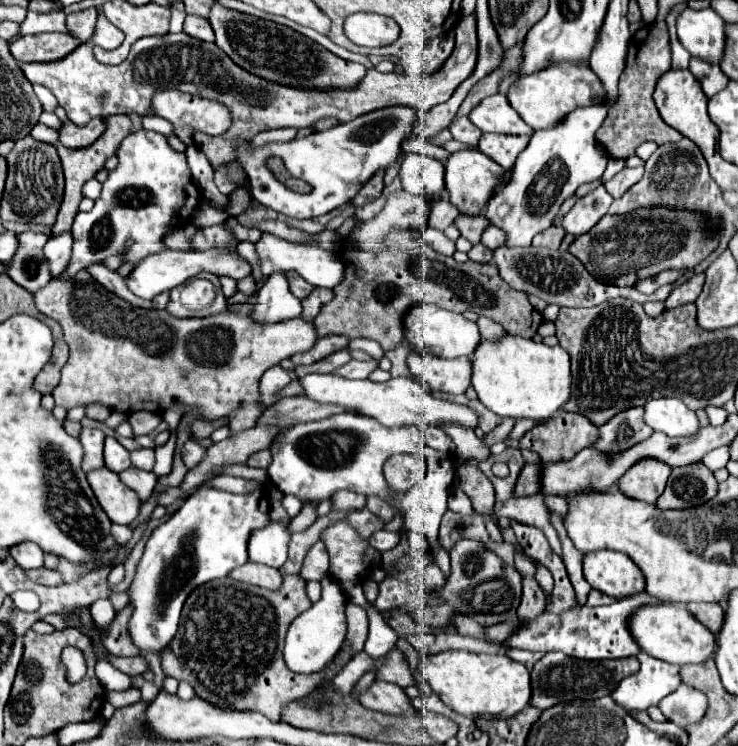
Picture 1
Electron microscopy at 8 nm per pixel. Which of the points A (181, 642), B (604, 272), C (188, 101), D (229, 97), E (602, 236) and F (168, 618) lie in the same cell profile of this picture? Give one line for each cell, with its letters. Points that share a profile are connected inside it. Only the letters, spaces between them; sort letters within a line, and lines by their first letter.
A
B E
C
D
F

